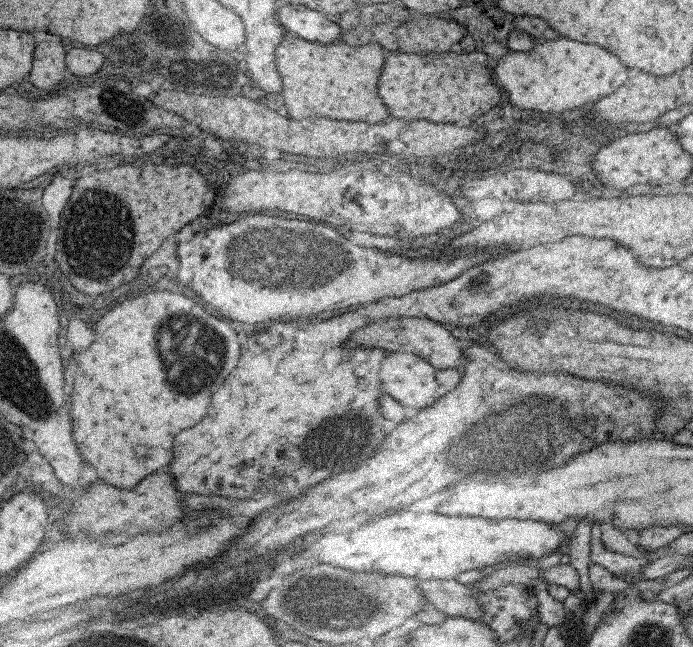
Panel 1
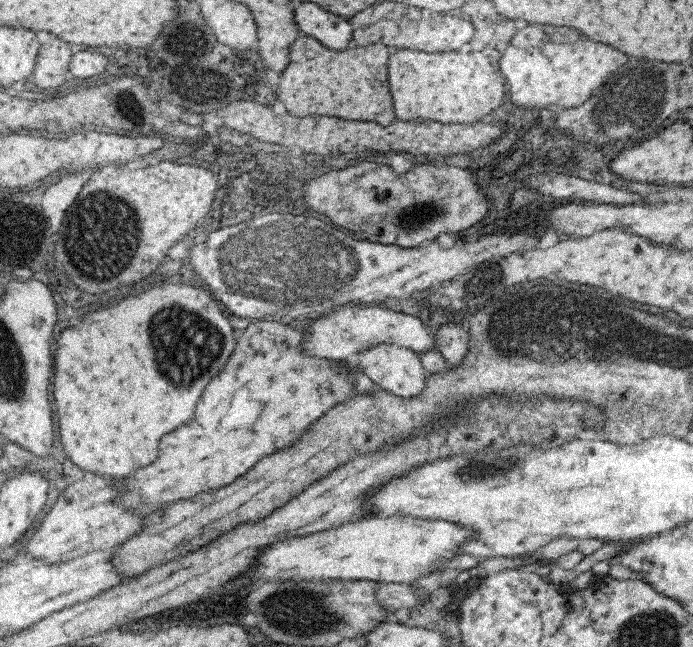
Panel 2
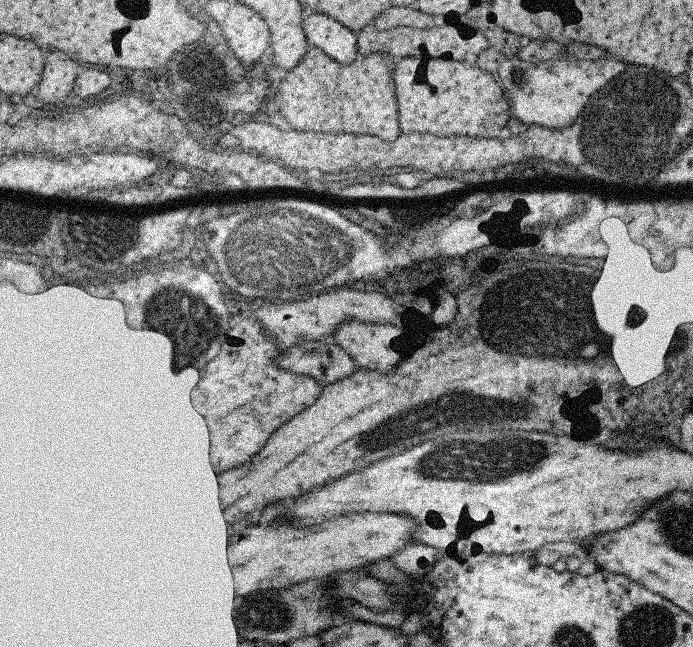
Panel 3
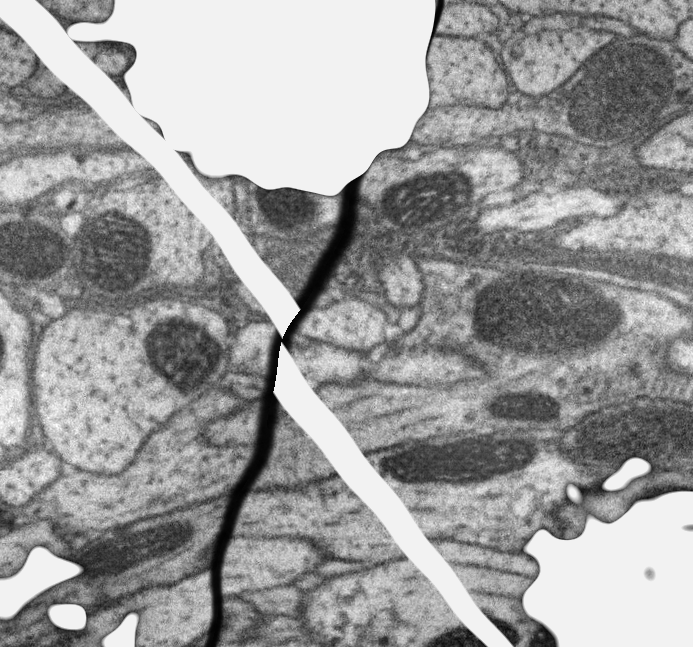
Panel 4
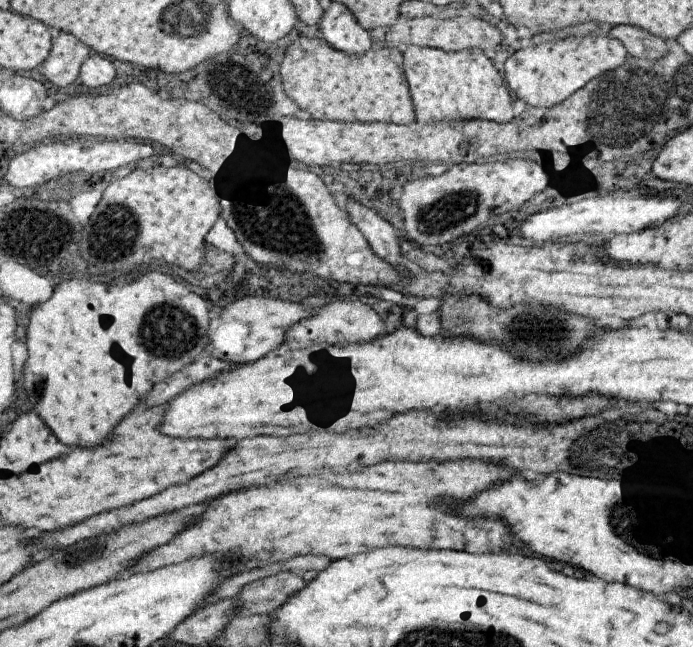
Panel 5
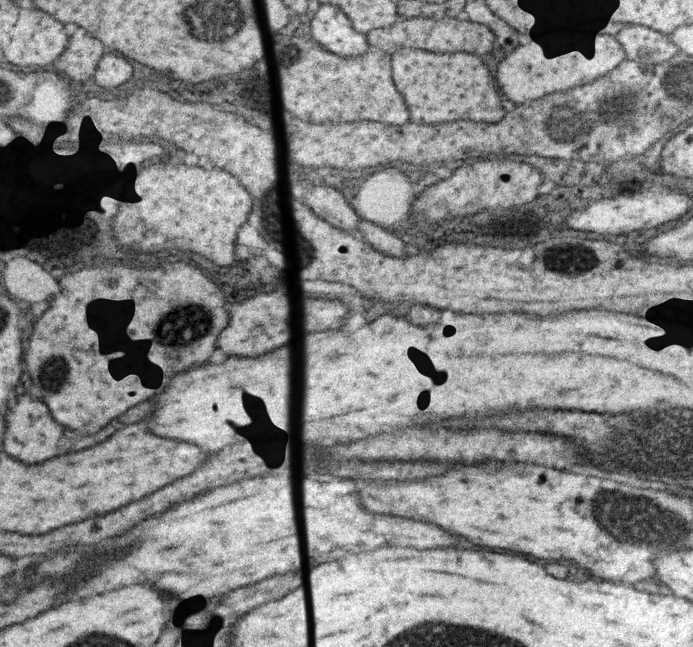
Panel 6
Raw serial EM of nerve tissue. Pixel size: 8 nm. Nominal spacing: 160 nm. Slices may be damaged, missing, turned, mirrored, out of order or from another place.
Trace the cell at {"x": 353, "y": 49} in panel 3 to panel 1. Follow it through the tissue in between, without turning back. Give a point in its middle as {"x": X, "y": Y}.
{"x": 301, "y": 22}

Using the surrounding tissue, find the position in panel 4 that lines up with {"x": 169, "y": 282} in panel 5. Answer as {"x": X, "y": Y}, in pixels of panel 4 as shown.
{"x": 177, "y": 298}

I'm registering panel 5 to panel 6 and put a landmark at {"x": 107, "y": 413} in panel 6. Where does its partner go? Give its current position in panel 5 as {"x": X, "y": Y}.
{"x": 94, "y": 414}

